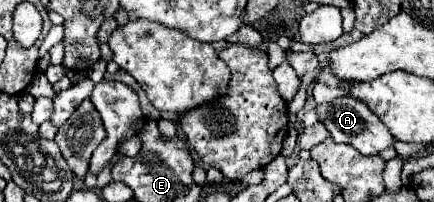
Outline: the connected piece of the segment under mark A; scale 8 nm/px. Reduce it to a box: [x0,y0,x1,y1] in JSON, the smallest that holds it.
[315,98,395,156]

